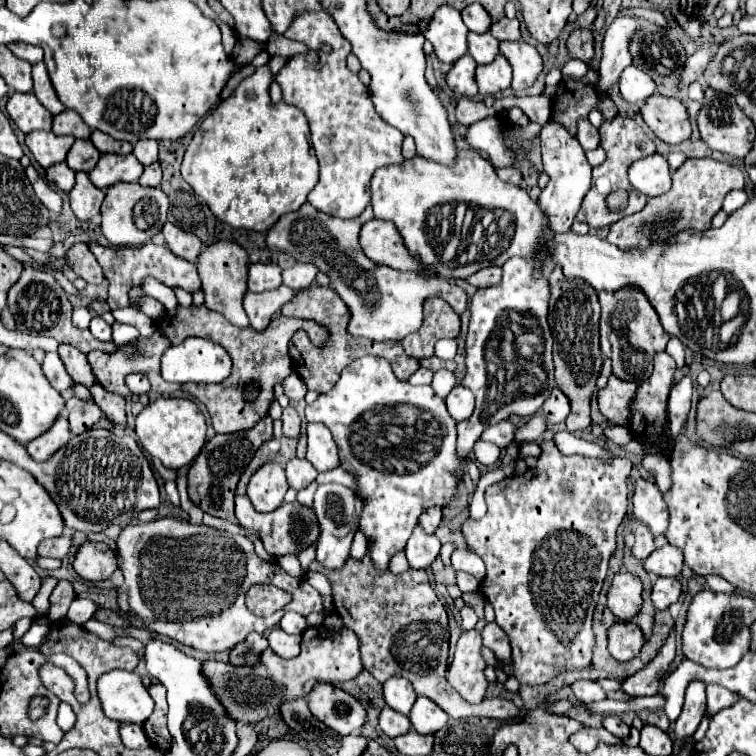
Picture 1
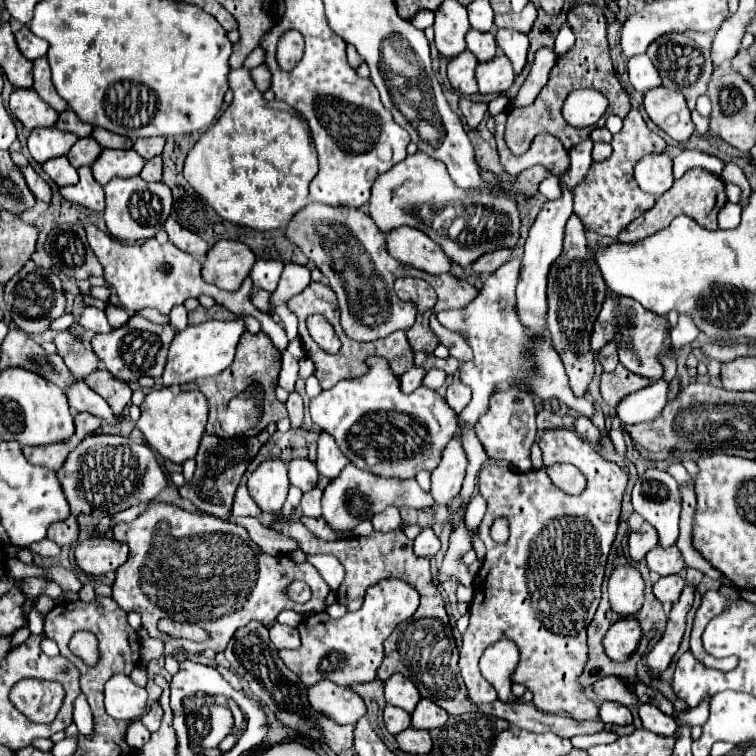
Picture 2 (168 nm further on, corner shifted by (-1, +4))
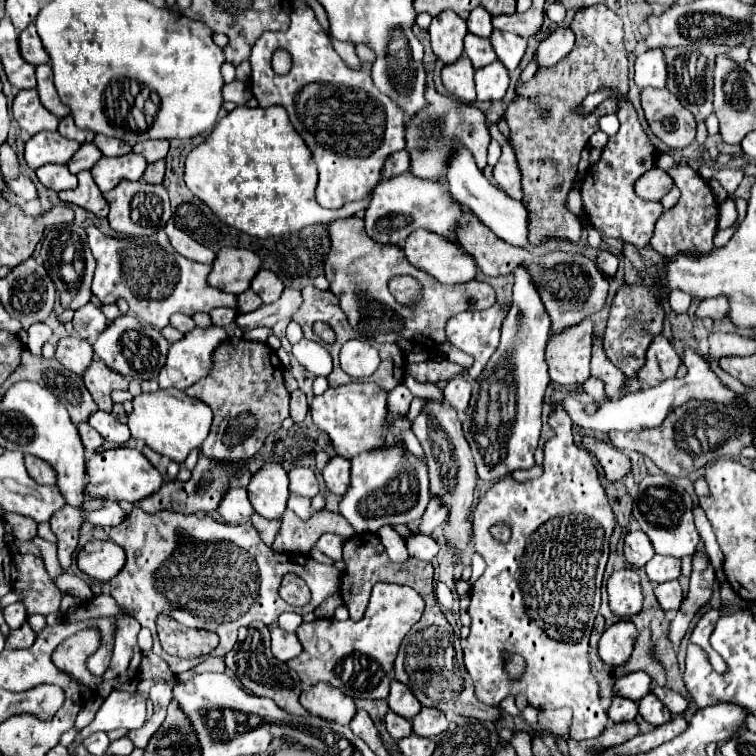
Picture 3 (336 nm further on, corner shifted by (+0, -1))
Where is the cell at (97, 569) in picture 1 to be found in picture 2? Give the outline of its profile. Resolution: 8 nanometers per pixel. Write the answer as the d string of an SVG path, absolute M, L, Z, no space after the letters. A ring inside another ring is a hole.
M93 536L75 548L77 566L91 576L105 576L107 572L117 570L127 556L129 550L125 544L105 536Z

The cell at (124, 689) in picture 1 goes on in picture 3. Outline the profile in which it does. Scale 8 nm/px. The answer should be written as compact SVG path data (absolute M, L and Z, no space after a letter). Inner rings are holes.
M112 691L100 711L96 713L96 719L80 731L78 739L68 747L70 755L74 755L76 745L82 743L82 739L94 731L112 731L118 727L124 729L140 729L146 721L146 699L138 693L124 693L124 691Z

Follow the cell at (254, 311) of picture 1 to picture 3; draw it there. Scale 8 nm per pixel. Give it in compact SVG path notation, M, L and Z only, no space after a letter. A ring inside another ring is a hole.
M94 225L86 229L90 249L96 257L96 273L92 283L92 295L102 305L124 299L130 311L144 323L164 329L170 325L174 313L196 315L200 311L212 311L216 307L236 309L236 295L214 289L206 283L210 265L194 263L176 251L162 249L148 237L108 237Z

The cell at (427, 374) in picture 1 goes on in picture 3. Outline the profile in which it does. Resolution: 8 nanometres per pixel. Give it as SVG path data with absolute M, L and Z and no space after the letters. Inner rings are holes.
M404 385L392 389L388 393L388 413L390 413L390 417L404 417L408 413L412 399L414 399L414 395Z

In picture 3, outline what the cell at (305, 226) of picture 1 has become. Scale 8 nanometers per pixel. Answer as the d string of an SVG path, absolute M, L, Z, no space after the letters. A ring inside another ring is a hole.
M358 217L336 219L330 223L332 249L326 259L326 277L330 281L330 291L340 299L342 311L348 315L352 327L368 339L378 343L396 343L398 339L408 339L414 343L428 345L430 351L446 353L452 363L468 369L472 357L458 347L452 347L446 339L446 323L452 315L460 311L482 311L496 303L496 291L492 285L482 281L468 281L462 285L442 285L432 275L416 269L398 245L382 245L372 241L364 231L364 221ZM394 275L410 275L420 281L422 295L414 303L412 311L400 305L388 289L388 281Z

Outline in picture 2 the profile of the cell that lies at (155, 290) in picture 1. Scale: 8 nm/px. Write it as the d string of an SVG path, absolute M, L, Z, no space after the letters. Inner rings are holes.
M175 306L169 314L169 322L175 330L185 330L187 328L187 310L185 310L185 306Z

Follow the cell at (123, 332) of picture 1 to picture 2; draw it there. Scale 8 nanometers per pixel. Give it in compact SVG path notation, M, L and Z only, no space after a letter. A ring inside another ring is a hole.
M109 306L107 308L107 318L109 318L111 328L121 328L121 326L125 326L129 322L131 316L123 308L119 308L119 306Z

